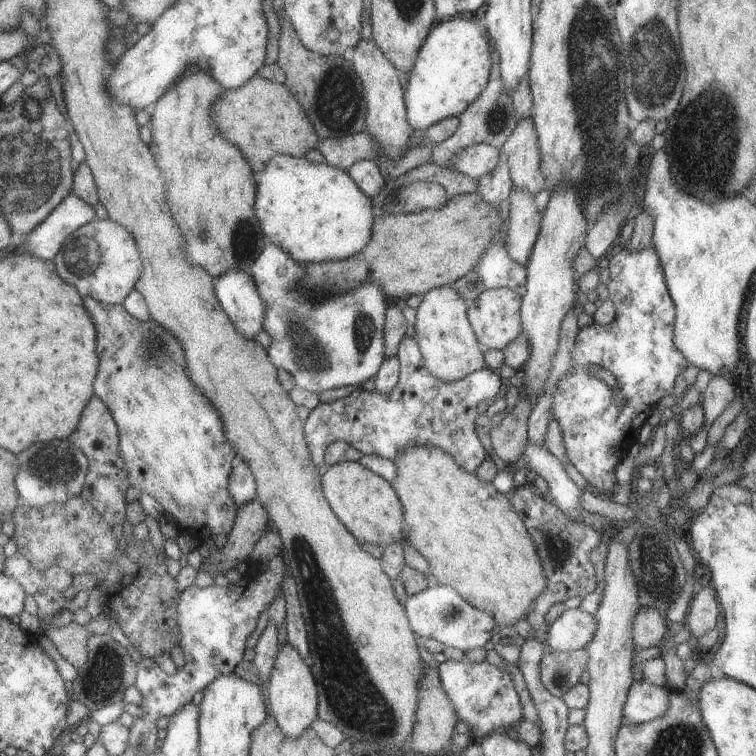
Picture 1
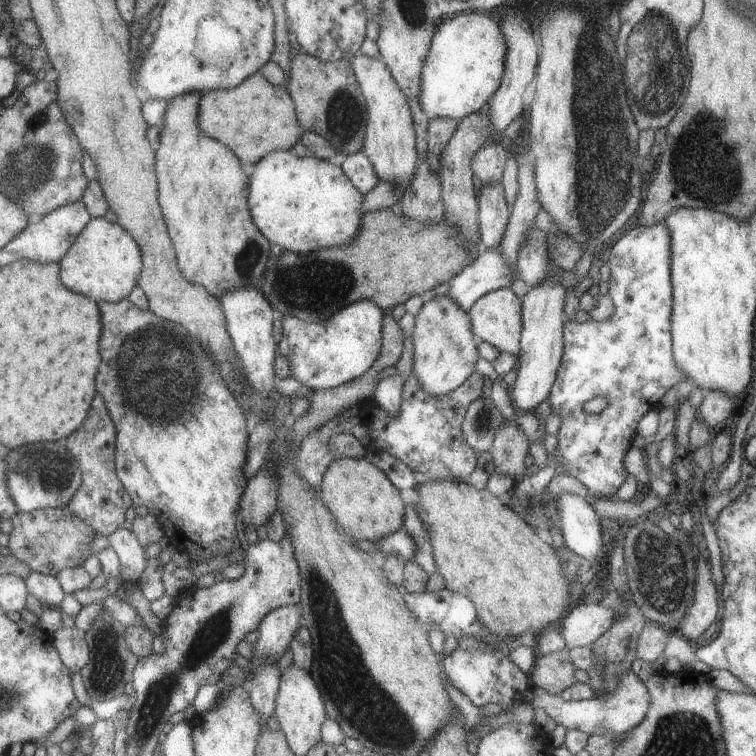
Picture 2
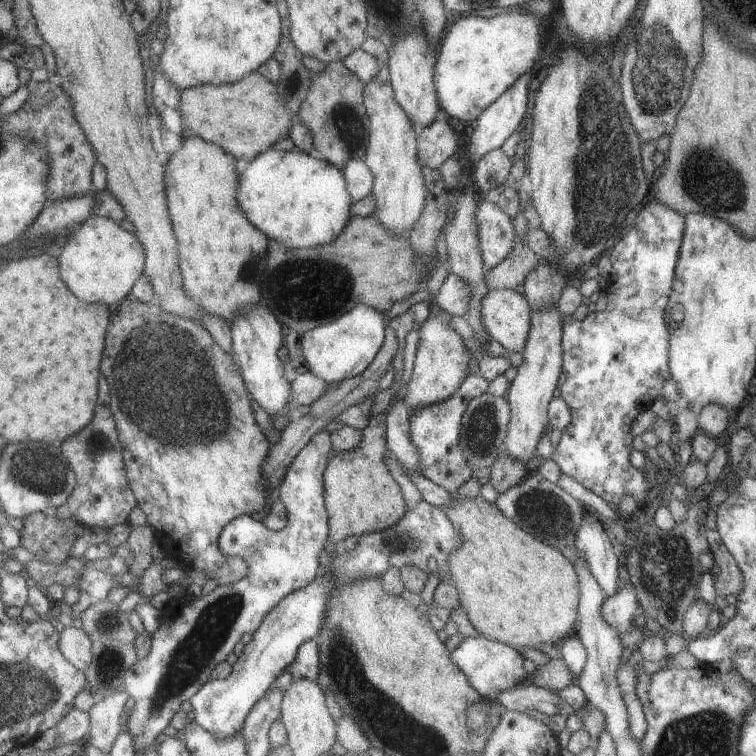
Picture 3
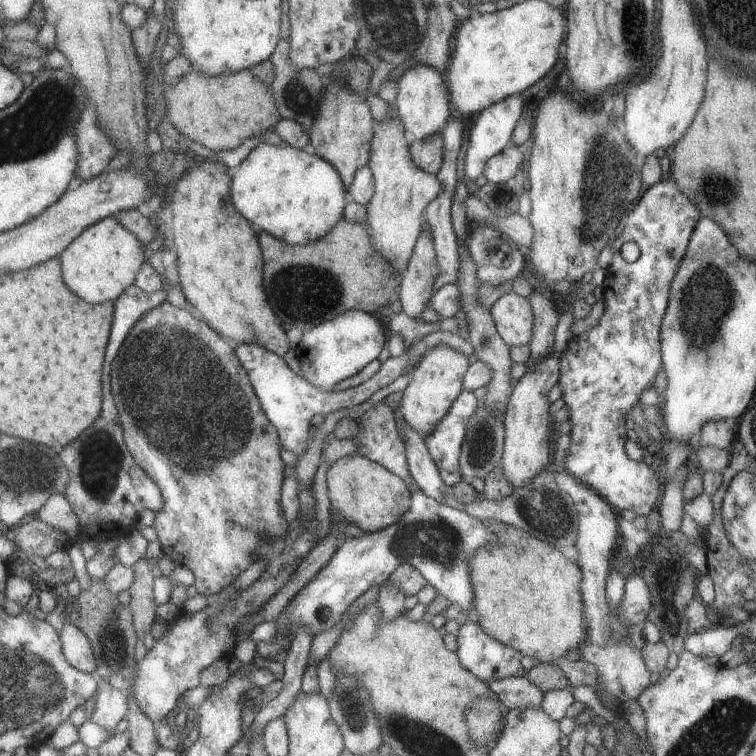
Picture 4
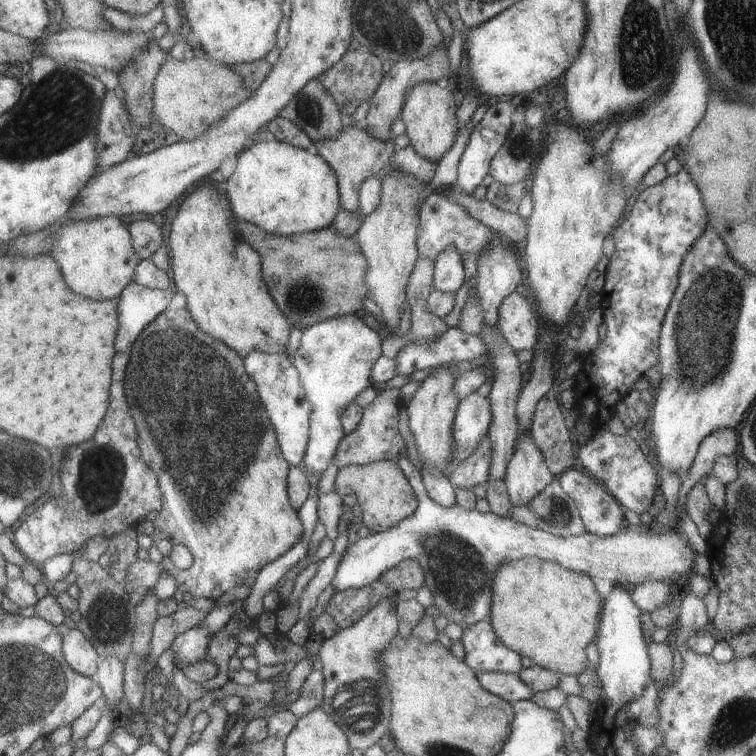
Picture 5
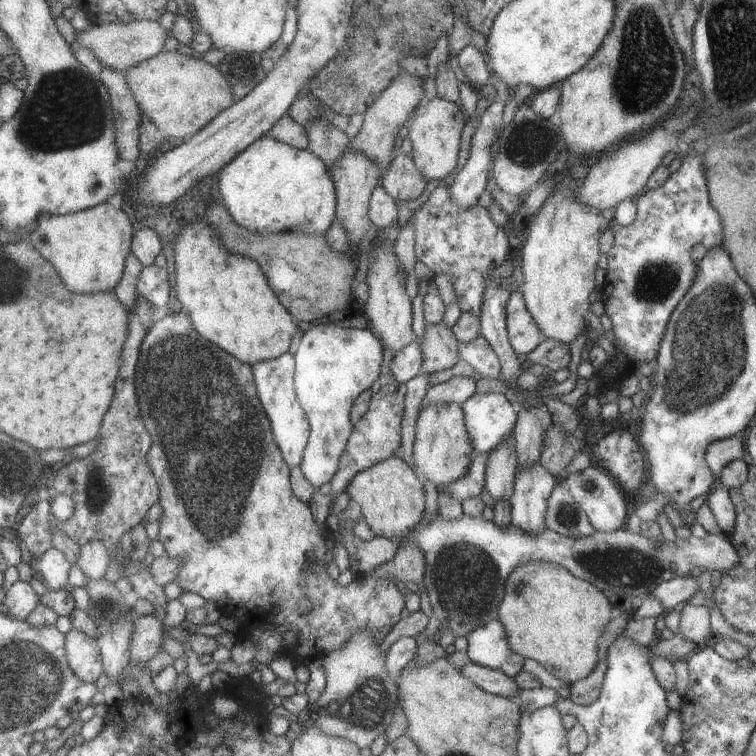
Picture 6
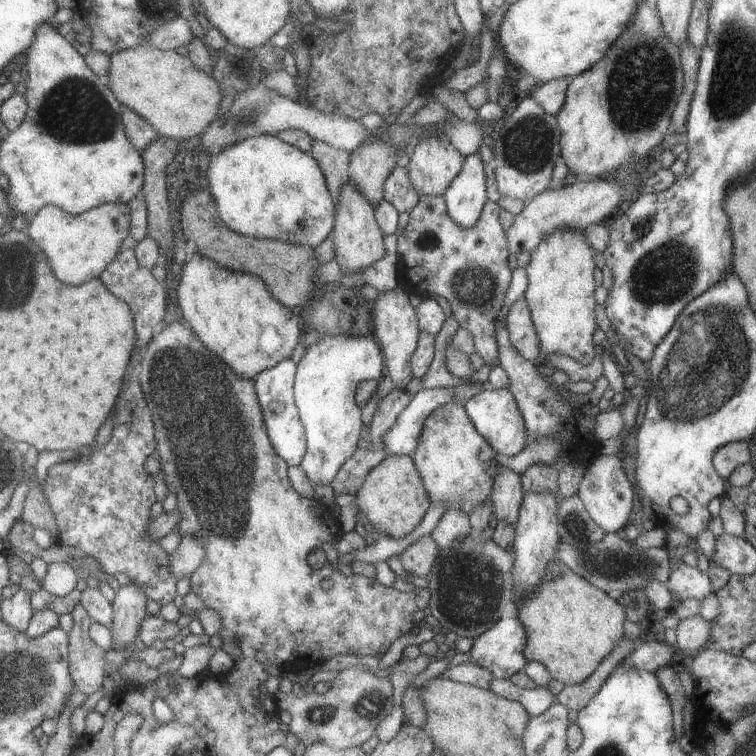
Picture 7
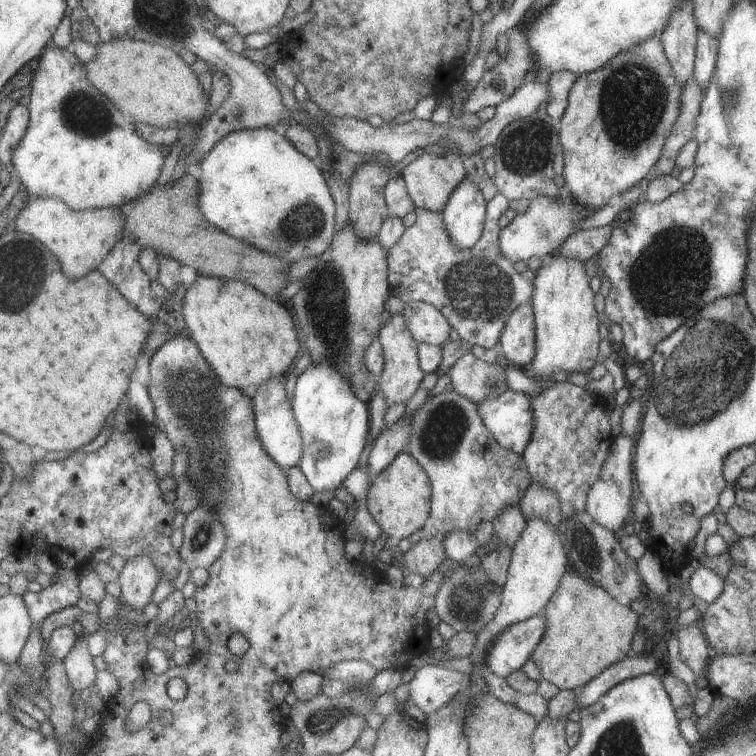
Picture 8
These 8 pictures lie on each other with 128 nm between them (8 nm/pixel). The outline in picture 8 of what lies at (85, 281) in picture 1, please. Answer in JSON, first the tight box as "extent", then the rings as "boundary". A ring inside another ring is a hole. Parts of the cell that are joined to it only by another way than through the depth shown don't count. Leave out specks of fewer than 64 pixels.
{"extent":[15,197,125,280],"boundary":[[[32,197],[15,223],[16,229],[39,240],[57,256],[66,278],[78,280],[99,268],[118,239],[123,237],[125,214],[120,207],[73,211],[54,197]]]}

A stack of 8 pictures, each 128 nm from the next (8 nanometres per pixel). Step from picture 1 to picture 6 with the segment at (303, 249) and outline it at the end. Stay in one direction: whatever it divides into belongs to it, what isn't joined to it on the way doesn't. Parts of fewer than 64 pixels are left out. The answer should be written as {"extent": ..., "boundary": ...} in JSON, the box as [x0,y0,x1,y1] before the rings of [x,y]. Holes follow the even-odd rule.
{"extent":[219,135,337,234],"boundary":[[[266,135],[255,140],[220,170],[219,192],[230,216],[240,226],[262,234],[286,231],[325,233],[337,218],[336,187],[324,162],[307,148],[299,149]]]}

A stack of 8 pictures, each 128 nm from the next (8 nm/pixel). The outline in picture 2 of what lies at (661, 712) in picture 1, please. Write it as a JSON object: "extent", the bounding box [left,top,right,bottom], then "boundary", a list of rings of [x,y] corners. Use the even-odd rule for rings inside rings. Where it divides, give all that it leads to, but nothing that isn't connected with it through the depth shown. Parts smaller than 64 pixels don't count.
{"extent":[529,670,651,735],"boundary":[[[630,670],[617,684],[616,690],[604,698],[592,697],[590,700],[565,701],[559,695],[536,690],[529,702],[534,708],[542,708],[552,720],[555,720],[557,724],[564,725],[567,729],[578,729],[589,735],[596,731],[610,729],[616,735],[621,735],[641,724],[651,707],[651,696],[642,679],[639,679]]]}

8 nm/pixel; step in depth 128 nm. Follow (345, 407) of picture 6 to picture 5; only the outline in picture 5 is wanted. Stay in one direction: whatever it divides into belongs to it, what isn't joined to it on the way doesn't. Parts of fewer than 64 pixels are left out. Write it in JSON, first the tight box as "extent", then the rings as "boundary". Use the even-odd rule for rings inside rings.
{"extent":[292,313,382,486],"boundary":[[[362,313],[329,318],[303,329],[300,347],[292,356],[292,361],[313,406],[305,462],[301,464],[310,470],[307,479],[311,486],[318,486],[316,474],[326,470],[336,454],[340,439],[345,435],[341,425],[344,408],[360,392],[374,384],[370,371],[380,355],[382,340],[376,331],[364,323]]]}

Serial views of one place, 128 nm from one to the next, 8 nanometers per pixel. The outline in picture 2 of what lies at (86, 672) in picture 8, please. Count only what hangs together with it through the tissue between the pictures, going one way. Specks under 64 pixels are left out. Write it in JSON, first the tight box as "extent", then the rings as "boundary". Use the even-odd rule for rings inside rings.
{"extent":[52,625,89,670],"boundary":[[[76,625],[72,628],[61,627],[52,634],[54,648],[59,652],[62,662],[71,670],[79,670],[88,662],[89,646],[85,641],[85,632]]]}

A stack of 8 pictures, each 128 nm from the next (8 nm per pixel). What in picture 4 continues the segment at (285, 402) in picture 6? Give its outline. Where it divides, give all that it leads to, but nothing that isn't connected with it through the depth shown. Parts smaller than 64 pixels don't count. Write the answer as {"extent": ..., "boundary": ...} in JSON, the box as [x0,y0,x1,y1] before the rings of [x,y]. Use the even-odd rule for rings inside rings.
{"extent":[234,332,475,456],"boundary":[[[434,332],[424,335],[422,340],[412,348],[410,355],[407,350],[397,358],[389,357],[378,369],[378,372],[371,376],[358,386],[343,391],[326,391],[320,387],[310,384],[304,377],[300,377],[288,367],[284,359],[275,352],[270,352],[264,345],[257,342],[243,342],[234,344],[236,356],[240,359],[242,366],[248,373],[250,384],[256,393],[257,399],[260,401],[261,407],[268,417],[268,420],[276,428],[276,432],[280,437],[281,444],[296,456],[304,454],[306,440],[308,440],[308,429],[310,419],[314,414],[326,414],[330,411],[337,411],[341,408],[350,408],[356,404],[366,402],[380,388],[392,384],[398,376],[403,374],[404,368],[411,361],[413,368],[417,365],[417,360],[426,352],[427,348],[436,346],[437,344],[447,344],[453,349],[460,351],[463,355],[468,356],[475,352],[471,342],[463,339],[460,334],[451,334],[449,332]]]}

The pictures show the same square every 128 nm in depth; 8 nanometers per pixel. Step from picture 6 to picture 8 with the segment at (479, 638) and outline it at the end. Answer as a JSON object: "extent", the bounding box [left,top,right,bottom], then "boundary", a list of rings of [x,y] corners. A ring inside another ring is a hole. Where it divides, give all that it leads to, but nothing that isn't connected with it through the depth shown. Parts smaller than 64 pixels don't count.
{"extent":[485,614,544,679],"boundary":[[[543,614],[531,616],[504,628],[488,645],[485,652],[485,666],[495,675],[505,679],[514,671],[522,670],[543,637],[544,631]]]}

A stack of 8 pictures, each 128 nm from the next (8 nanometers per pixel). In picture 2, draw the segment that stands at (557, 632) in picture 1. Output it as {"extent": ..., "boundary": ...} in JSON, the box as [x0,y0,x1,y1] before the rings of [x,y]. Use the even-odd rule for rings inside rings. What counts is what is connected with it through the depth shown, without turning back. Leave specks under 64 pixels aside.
{"extent":[560,603,613,649],"boundary":[[[598,603],[577,605],[562,618],[560,634],[568,649],[583,647],[589,649],[591,644],[604,634],[613,623],[613,610]]]}

